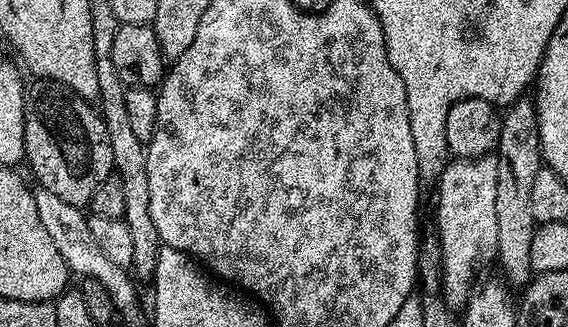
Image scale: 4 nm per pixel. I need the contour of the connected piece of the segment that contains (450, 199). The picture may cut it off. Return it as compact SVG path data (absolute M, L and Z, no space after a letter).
M495 155L480 156L476 160L457 160L445 163L438 187L440 193L436 196L436 229L434 235L440 242L442 254L442 295L453 309L463 309L469 296L474 291L472 279L476 276L480 264L495 257L498 246L498 217L494 214L494 202L498 199L498 159Z

